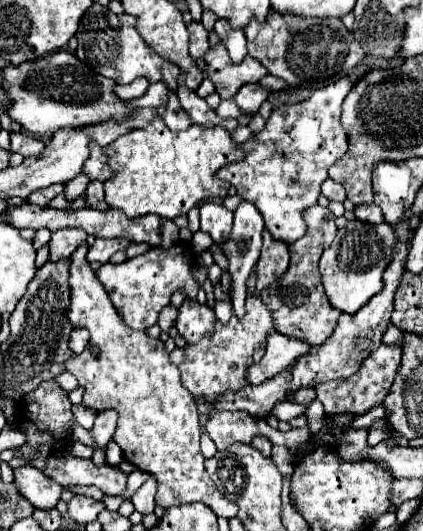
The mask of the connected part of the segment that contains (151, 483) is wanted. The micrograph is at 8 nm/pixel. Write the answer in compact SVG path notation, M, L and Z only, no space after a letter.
M151 476L131 498L135 510L142 515L147 515L154 511L157 485L156 479Z

